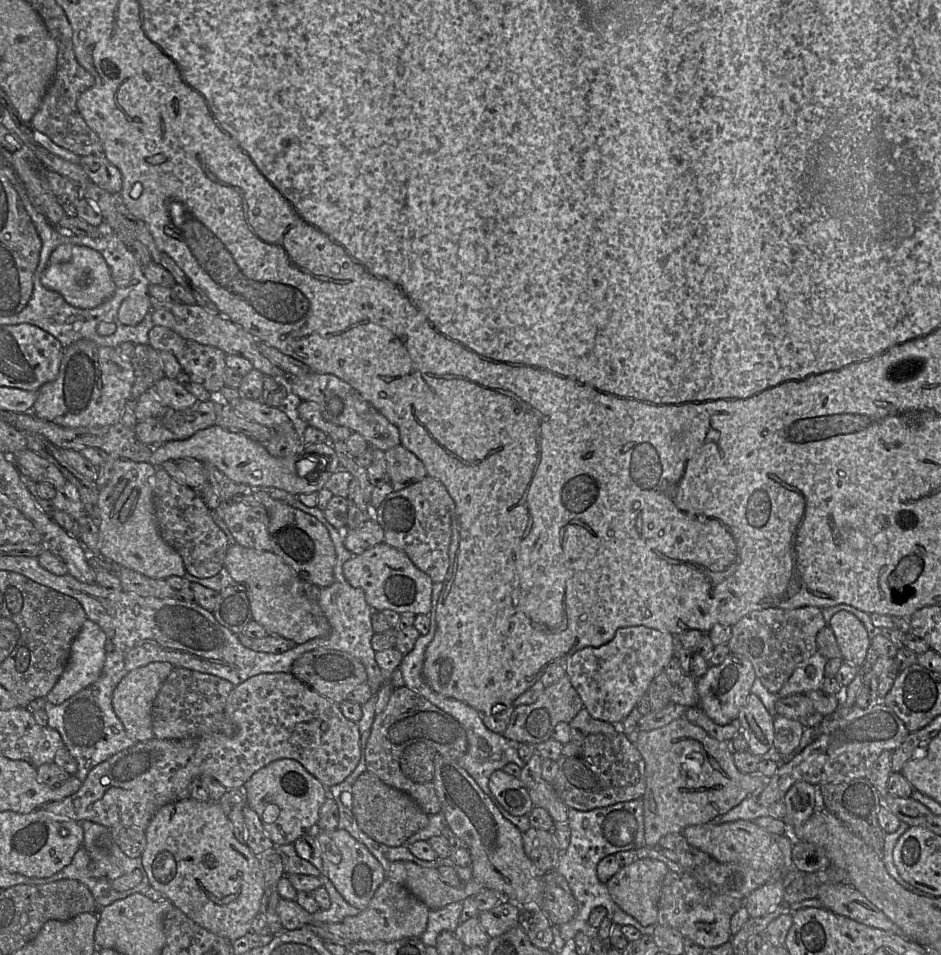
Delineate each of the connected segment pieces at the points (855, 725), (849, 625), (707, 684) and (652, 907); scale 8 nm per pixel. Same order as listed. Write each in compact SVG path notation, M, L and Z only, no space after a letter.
M876 703L867 708L861 708L856 704L849 707L841 707L817 727L817 736L800 753L796 754L790 761L780 765L775 775L768 780L768 784L757 795L760 805L769 807L777 801L782 801L787 791L797 782L808 782L814 786L832 783L840 784L856 779L869 779L869 773L873 764L884 751L893 752L904 742L910 733L904 722L894 713L894 711L883 703Z
M838 611L827 625L833 631L845 662L864 665L871 638L863 623L853 614Z
M730 652L720 665L709 667L705 675L696 680L698 707L716 724L727 725L737 719L740 709L746 705L755 679L750 661L743 655Z
M643 858L630 864L622 865L606 882L612 900L627 914L634 917L641 925L657 923L658 899L661 885L670 871L667 865L659 860Z

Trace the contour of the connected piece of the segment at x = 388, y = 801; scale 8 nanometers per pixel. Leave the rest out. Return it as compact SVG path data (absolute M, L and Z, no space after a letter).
M369 771L362 772L352 785L352 813L360 830L372 840L396 847L406 845L406 840L425 828L427 815L407 794L396 790Z

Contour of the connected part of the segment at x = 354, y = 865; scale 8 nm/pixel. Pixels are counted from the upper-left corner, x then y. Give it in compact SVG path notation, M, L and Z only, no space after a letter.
M315 831L315 840L323 863L323 872L338 893L351 906L362 911L370 902L379 885L386 878L385 871L367 848L347 831Z

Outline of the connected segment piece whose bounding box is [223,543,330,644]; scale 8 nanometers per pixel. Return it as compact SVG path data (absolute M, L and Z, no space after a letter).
M233 543L227 548L223 564L232 579L245 586L252 620L261 625L267 634L302 644L329 633L329 622L318 602L305 594L307 584L271 551L255 550Z

